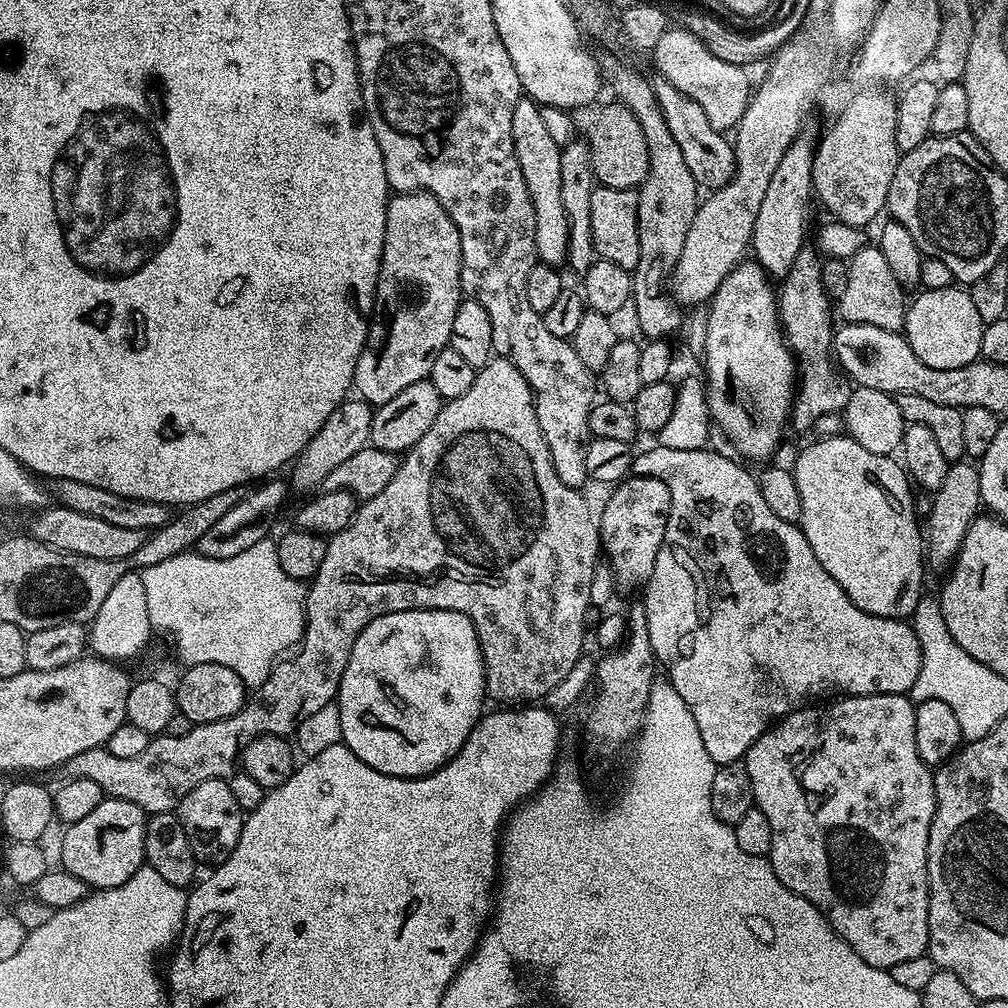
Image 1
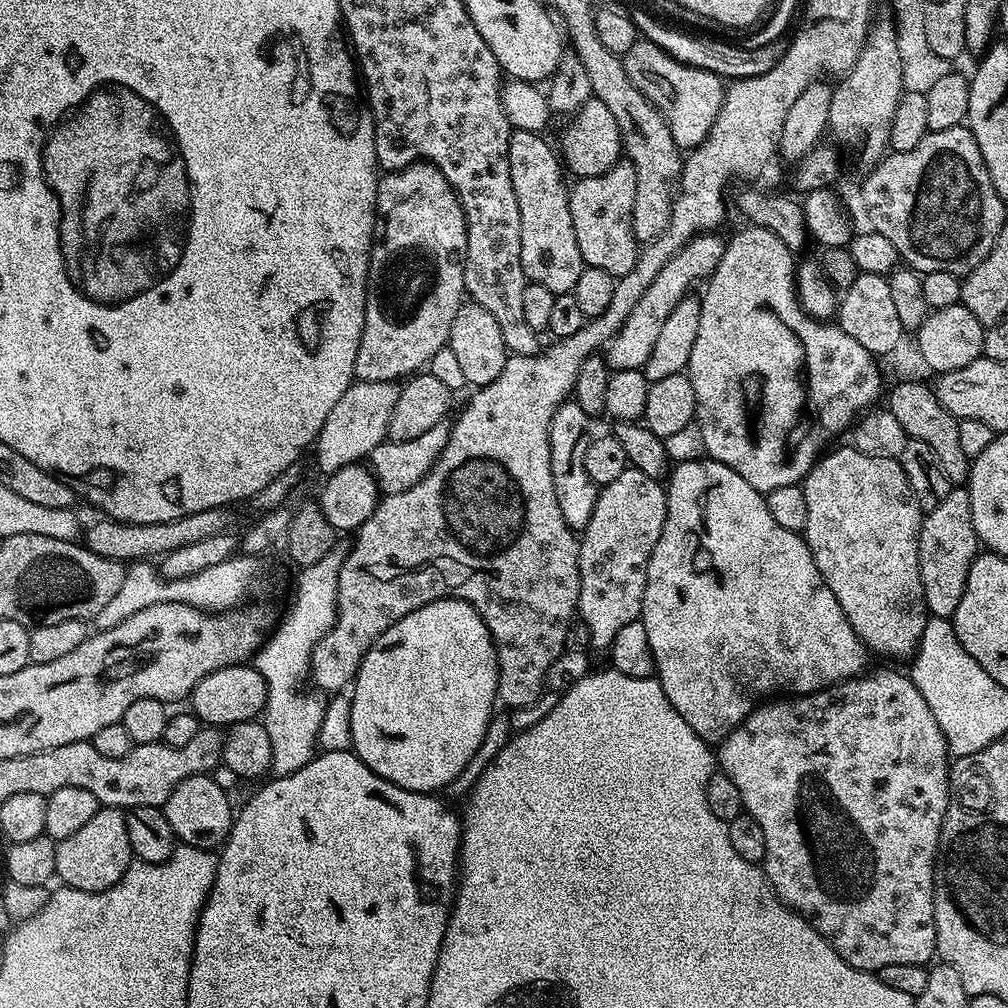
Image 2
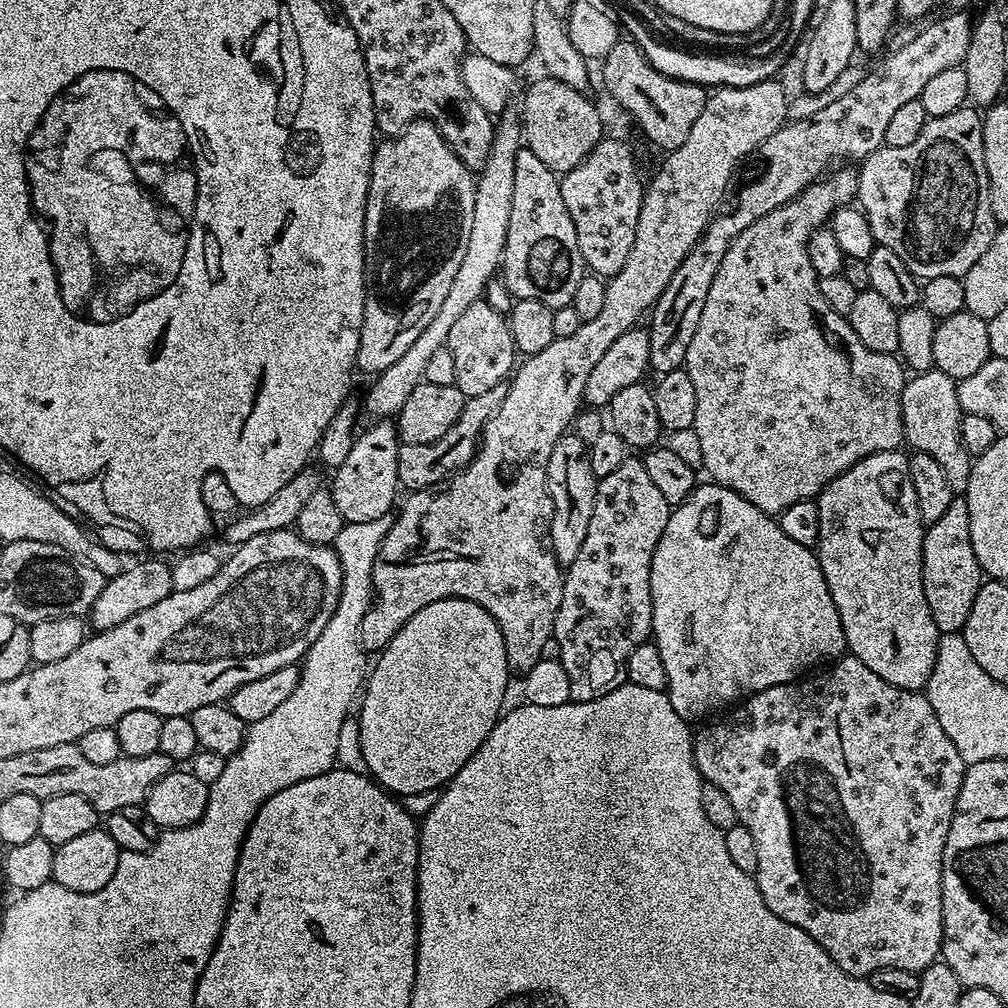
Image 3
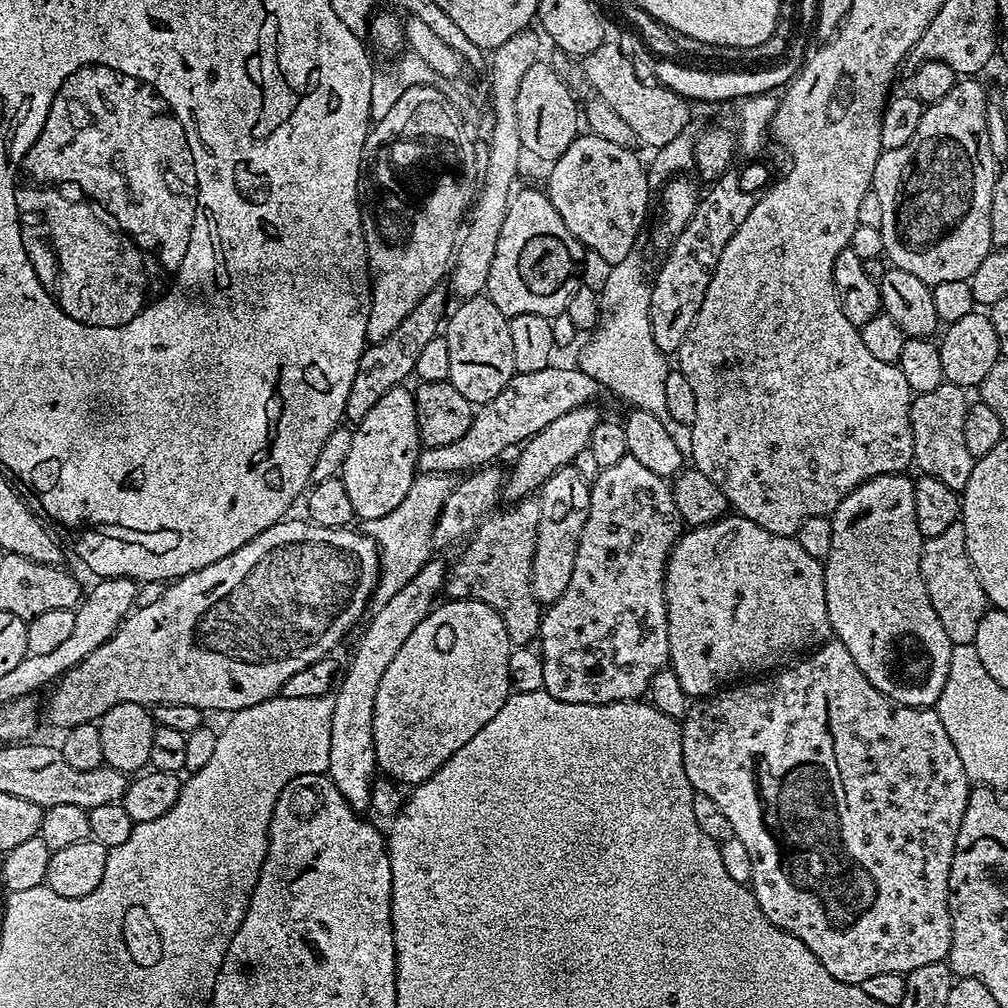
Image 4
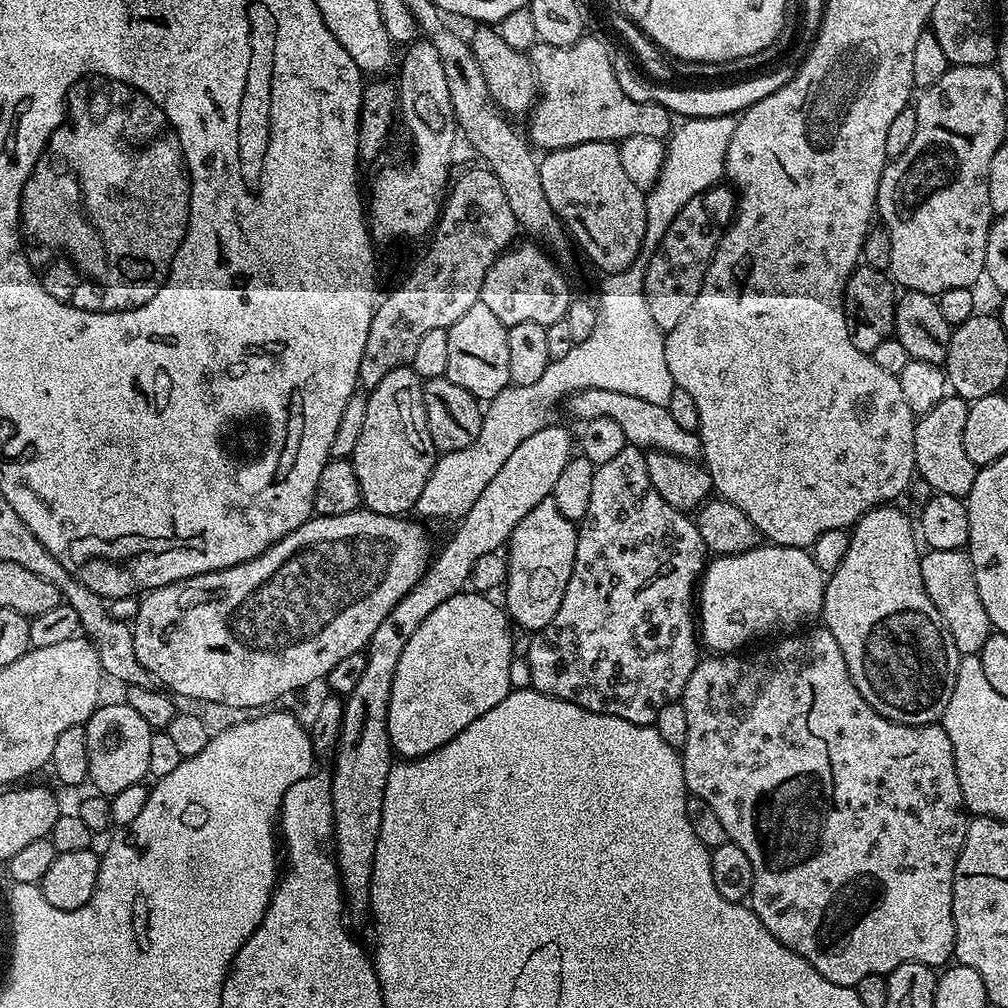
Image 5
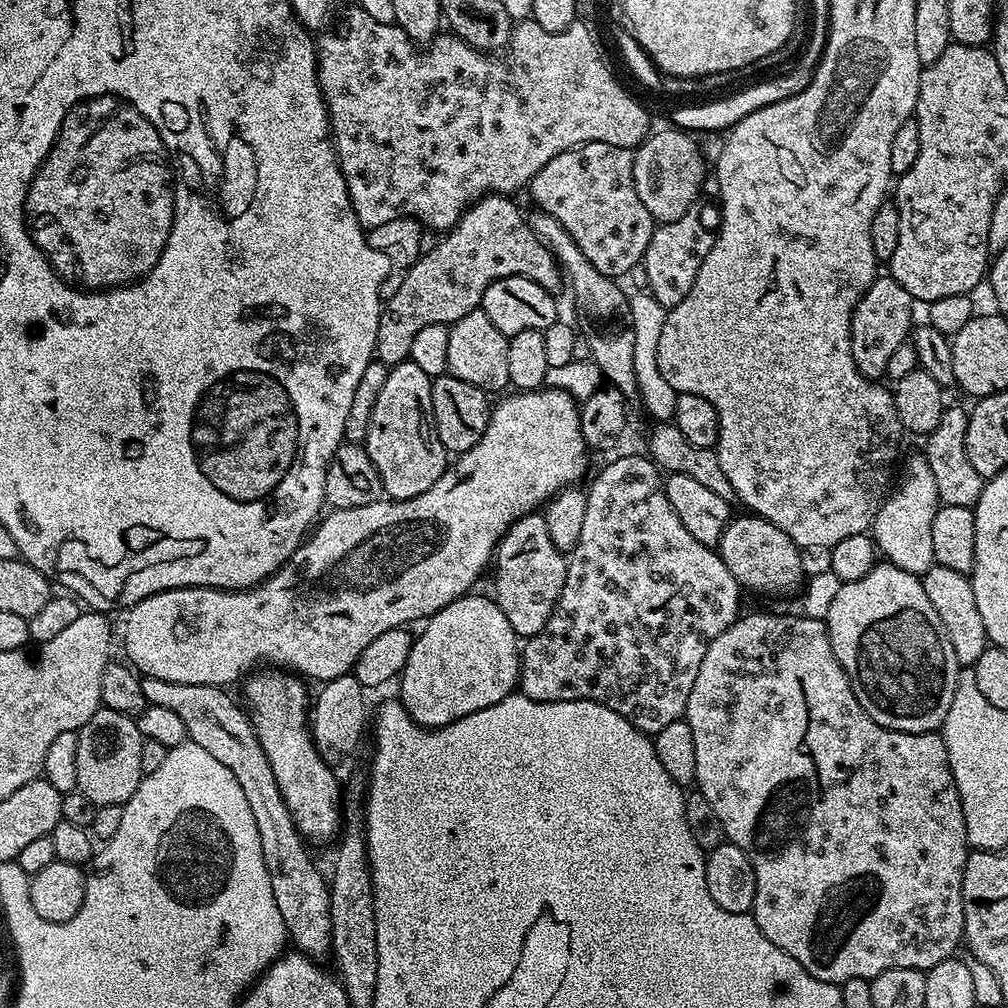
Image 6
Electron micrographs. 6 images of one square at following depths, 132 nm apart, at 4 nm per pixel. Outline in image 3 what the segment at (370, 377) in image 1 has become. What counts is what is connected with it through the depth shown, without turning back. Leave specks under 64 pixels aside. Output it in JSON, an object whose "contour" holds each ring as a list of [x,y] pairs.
{"contour":[[[413,120],[399,136],[381,139],[375,145],[372,169],[368,172],[368,201],[364,207],[366,298],[356,355],[359,371],[379,374],[394,366],[441,309],[454,274],[465,257],[473,225],[476,184],[473,169],[460,161],[431,120]]]}

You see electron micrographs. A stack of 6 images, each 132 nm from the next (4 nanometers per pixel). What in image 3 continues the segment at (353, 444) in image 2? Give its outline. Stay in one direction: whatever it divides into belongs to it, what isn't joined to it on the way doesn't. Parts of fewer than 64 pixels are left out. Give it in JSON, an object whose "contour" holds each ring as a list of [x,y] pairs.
{"contour":[[[501,117],[493,127],[490,154],[477,177],[473,225],[470,226],[469,241],[466,242],[465,257],[458,266],[458,272],[454,274],[449,293],[446,294],[445,301],[442,302],[434,320],[422,330],[422,334],[410,349],[398,358],[394,366],[388,367],[373,379],[375,381],[362,402],[365,413],[372,415],[372,418],[390,418],[400,412],[407,395],[423,381],[427,361],[431,359],[431,355],[447,345],[450,329],[454,326],[455,320],[459,319],[463,311],[472,306],[474,301],[483,297],[489,281],[497,275],[501,267],[506,230],[509,229],[510,206],[513,205],[514,158],[522,147],[521,127],[517,121],[515,124],[512,119],[506,117]]]}

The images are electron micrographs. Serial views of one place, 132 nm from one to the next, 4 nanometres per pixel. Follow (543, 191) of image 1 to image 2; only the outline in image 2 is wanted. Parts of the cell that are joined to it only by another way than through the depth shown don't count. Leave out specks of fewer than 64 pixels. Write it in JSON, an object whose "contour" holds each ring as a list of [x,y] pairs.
{"contour":[[[513,131],[511,138],[508,140],[508,157],[510,158],[510,182],[514,186],[514,198],[518,198],[518,218],[520,219],[520,229],[522,230],[522,270],[525,277],[533,284],[541,284],[546,286],[546,290],[554,293],[571,292],[575,289],[578,282],[578,274],[582,274],[585,268],[584,259],[578,250],[578,238],[574,234],[574,222],[570,218],[570,202],[568,201],[568,194],[570,191],[569,181],[564,181],[566,177],[565,169],[562,167],[561,157],[558,155],[557,149],[552,148],[544,141],[545,137],[538,132],[517,132]]]}

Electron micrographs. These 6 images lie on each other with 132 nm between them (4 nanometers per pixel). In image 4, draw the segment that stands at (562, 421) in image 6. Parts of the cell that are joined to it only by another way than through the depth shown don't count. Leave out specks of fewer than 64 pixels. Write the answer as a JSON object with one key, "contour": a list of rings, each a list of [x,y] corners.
{"contour":[[[285,518],[279,524],[262,530],[262,534],[258,534],[250,542],[234,550],[234,554],[226,554],[226,558],[218,558],[218,562],[210,566],[202,566],[202,570],[194,570],[178,580],[171,581],[158,602],[129,612],[128,617],[120,624],[120,629],[107,642],[98,646],[94,654],[82,658],[78,666],[74,666],[56,681],[51,689],[52,697],[48,700],[49,718],[60,727],[60,730],[67,730],[79,724],[99,721],[100,717],[106,714],[106,710],[122,702],[134,702],[145,706],[181,704],[207,710],[209,713],[210,711],[224,712],[223,714],[241,712],[243,708],[272,699],[279,693],[286,678],[290,678],[290,674],[298,674],[298,670],[306,670],[310,662],[318,662],[332,654],[336,643],[343,638],[344,632],[350,631],[359,622],[360,615],[368,608],[368,600],[370,604],[373,599],[376,585],[380,583],[380,549],[371,536],[365,536],[363,531],[357,529],[355,532],[355,527],[323,528],[304,518],[292,519]]]}

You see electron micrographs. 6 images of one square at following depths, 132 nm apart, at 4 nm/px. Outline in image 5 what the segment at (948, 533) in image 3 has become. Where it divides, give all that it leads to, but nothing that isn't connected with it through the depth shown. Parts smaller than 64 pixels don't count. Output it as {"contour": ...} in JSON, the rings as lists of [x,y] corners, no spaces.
{"contour":[[[928,550],[921,555],[920,565],[926,594],[930,594],[934,610],[942,614],[942,622],[950,638],[954,638],[954,646],[961,656],[977,655],[994,629],[986,614],[986,606],[982,606],[982,598],[978,598],[978,582],[974,582],[974,566],[967,551]]]}

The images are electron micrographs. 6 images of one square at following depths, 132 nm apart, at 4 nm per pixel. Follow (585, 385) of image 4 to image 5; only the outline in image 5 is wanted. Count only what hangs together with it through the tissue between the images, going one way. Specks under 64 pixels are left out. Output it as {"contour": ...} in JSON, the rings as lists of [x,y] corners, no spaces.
{"contour":[[[582,390],[573,392],[567,397],[568,412],[577,422],[594,418],[610,418],[610,422],[618,422],[625,441],[631,447],[641,450],[655,450],[677,456],[683,460],[699,461],[700,437],[696,432],[678,426],[678,421],[670,415],[668,406],[658,406],[654,402],[646,402],[642,398],[633,398],[631,394],[618,394],[618,390]]]}

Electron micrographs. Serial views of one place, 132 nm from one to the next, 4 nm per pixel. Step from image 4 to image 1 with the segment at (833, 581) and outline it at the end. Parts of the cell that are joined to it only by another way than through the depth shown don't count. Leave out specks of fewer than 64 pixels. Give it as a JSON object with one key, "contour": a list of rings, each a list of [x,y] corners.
{"contour":[[[841,434],[841,436],[828,436],[825,440],[816,440],[809,448],[802,449],[800,457],[796,460],[794,475],[798,482],[798,494],[802,497],[802,514],[798,527],[803,532],[806,542],[810,542],[810,550],[814,550],[814,558],[818,558],[818,562],[822,562],[822,570],[826,570],[826,574],[830,574],[830,578],[834,578],[834,582],[838,582],[838,586],[842,586],[842,590],[846,590],[846,598],[850,598],[850,602],[854,602],[854,606],[858,606],[858,610],[871,616],[902,620],[911,617],[922,595],[920,587],[924,584],[924,568],[926,569],[926,540],[922,535],[921,521],[920,524],[916,521],[916,508],[912,505],[914,488],[910,483],[910,477],[903,467],[897,461],[895,464],[894,461],[896,460],[892,456],[872,454],[851,436]]]}

